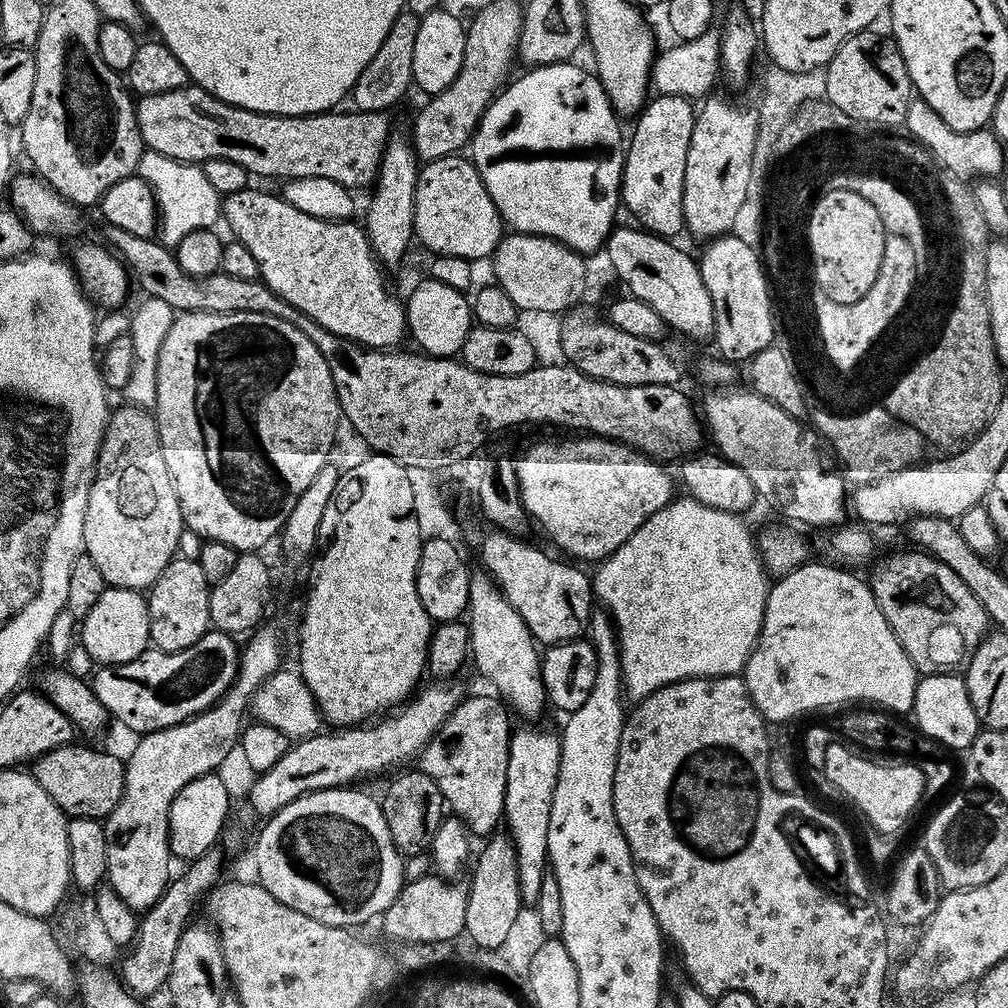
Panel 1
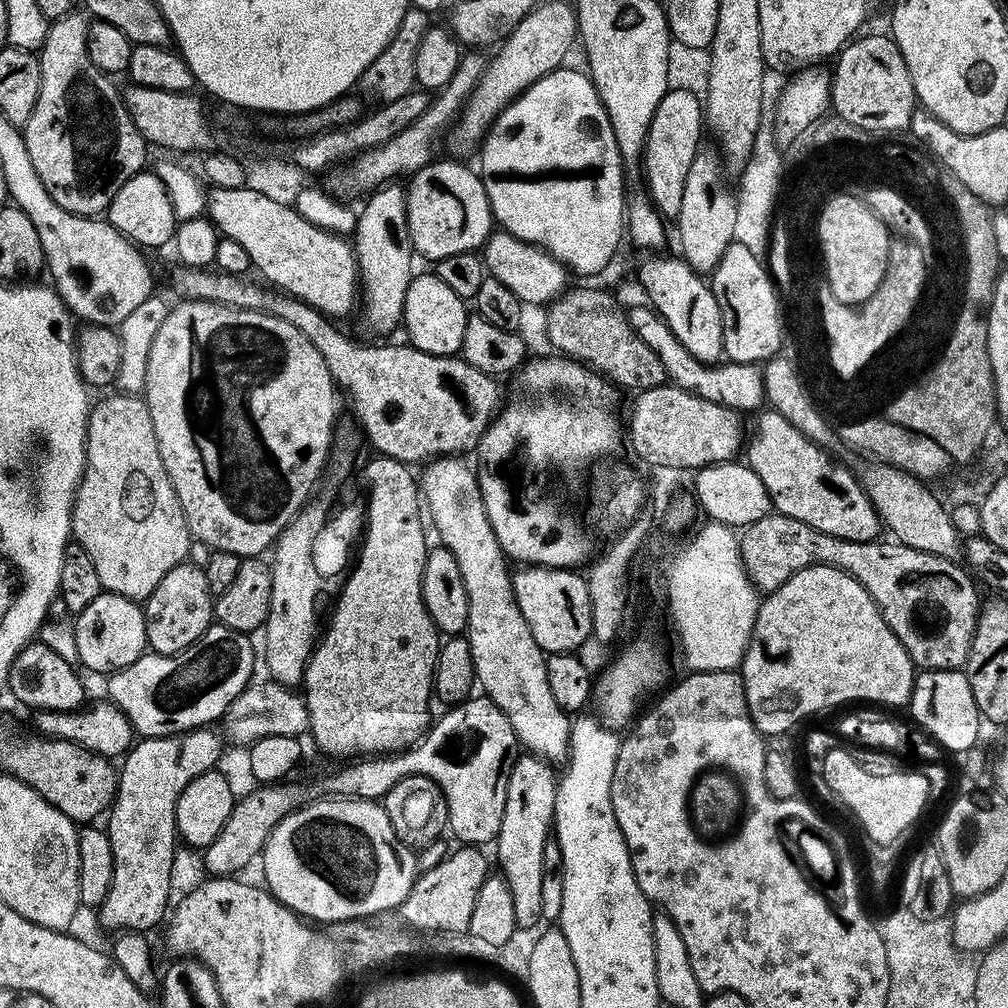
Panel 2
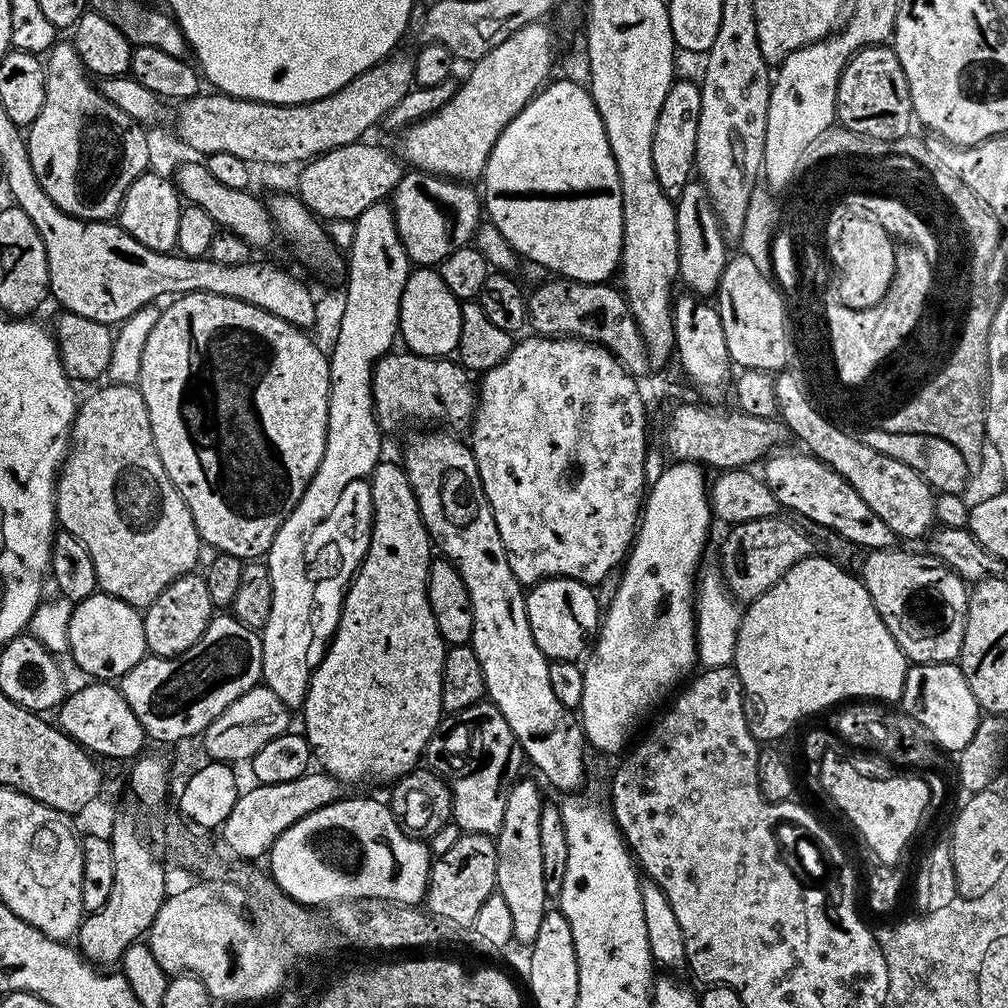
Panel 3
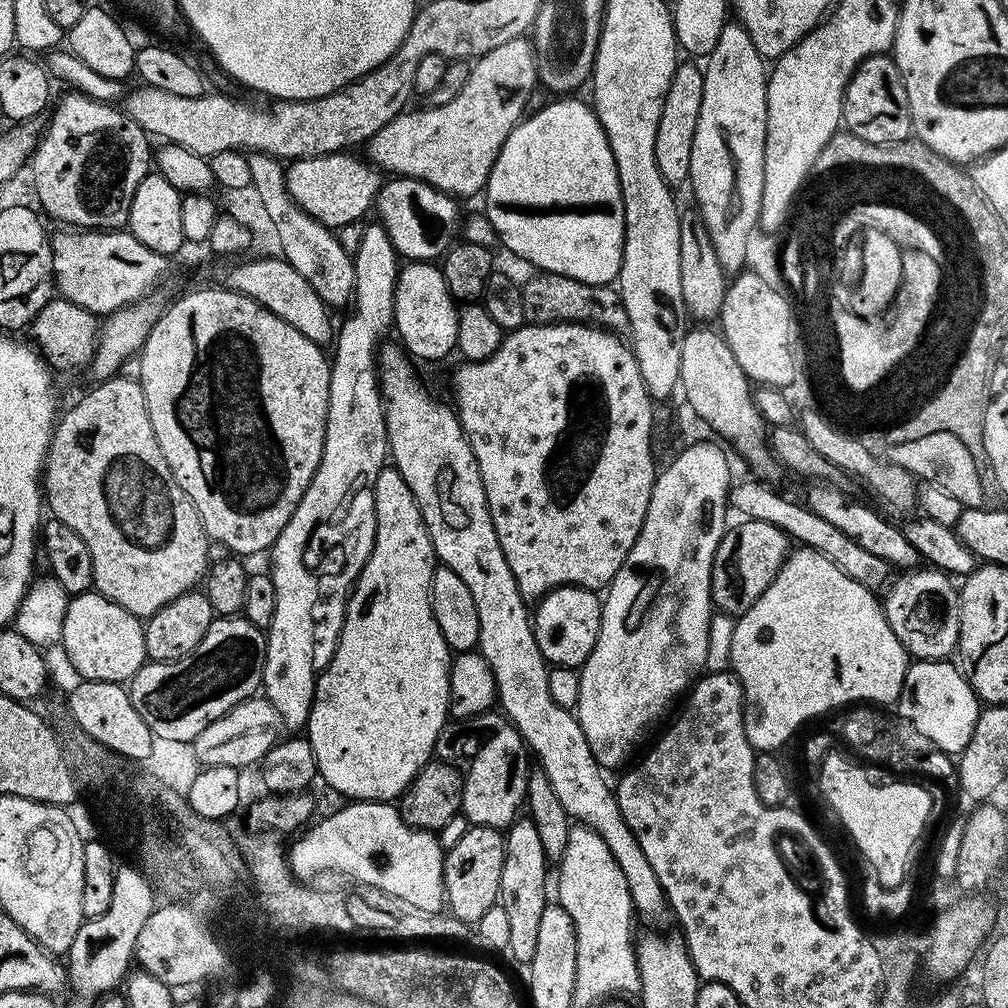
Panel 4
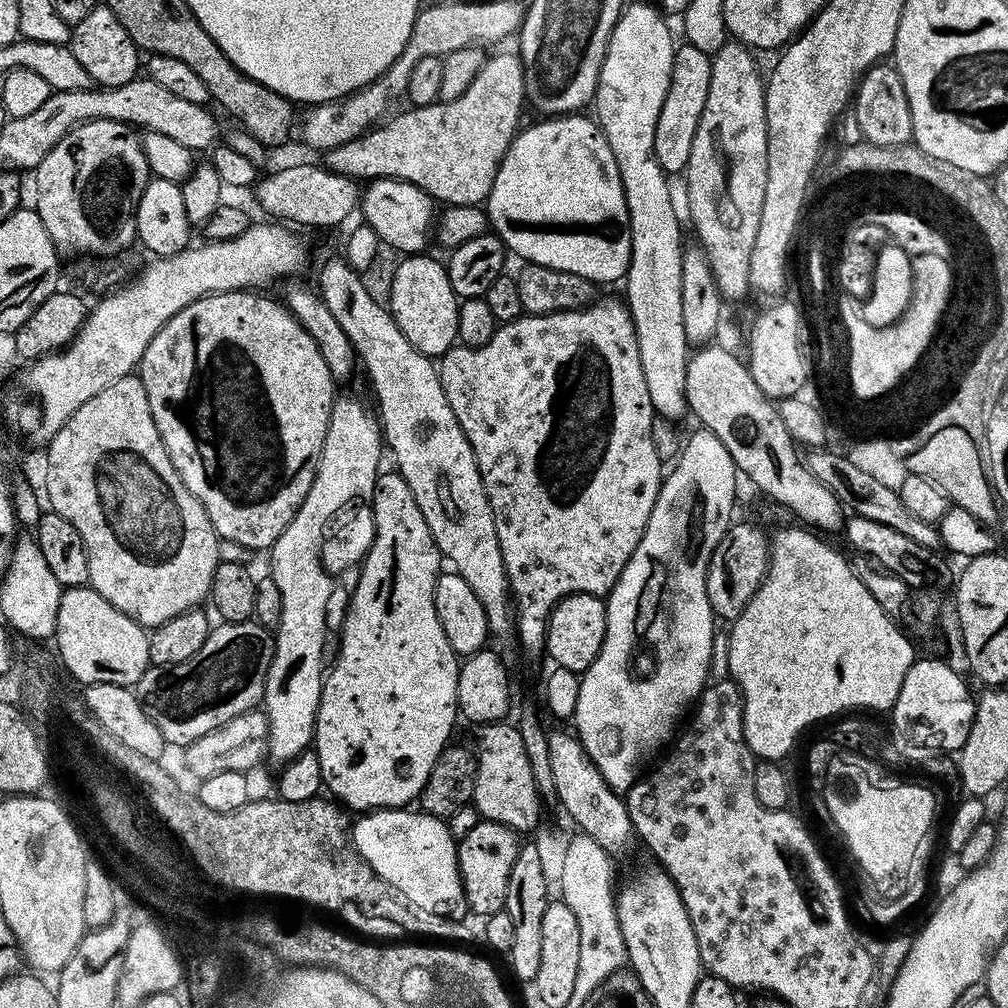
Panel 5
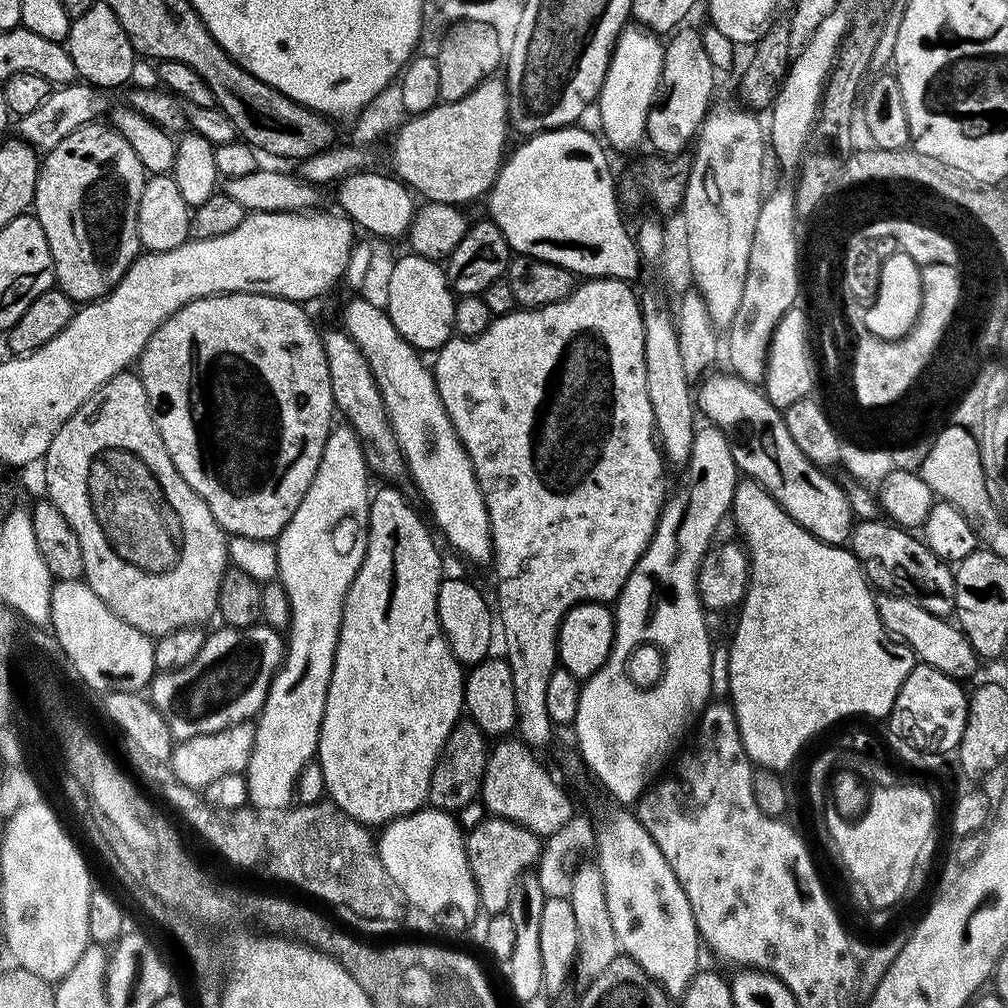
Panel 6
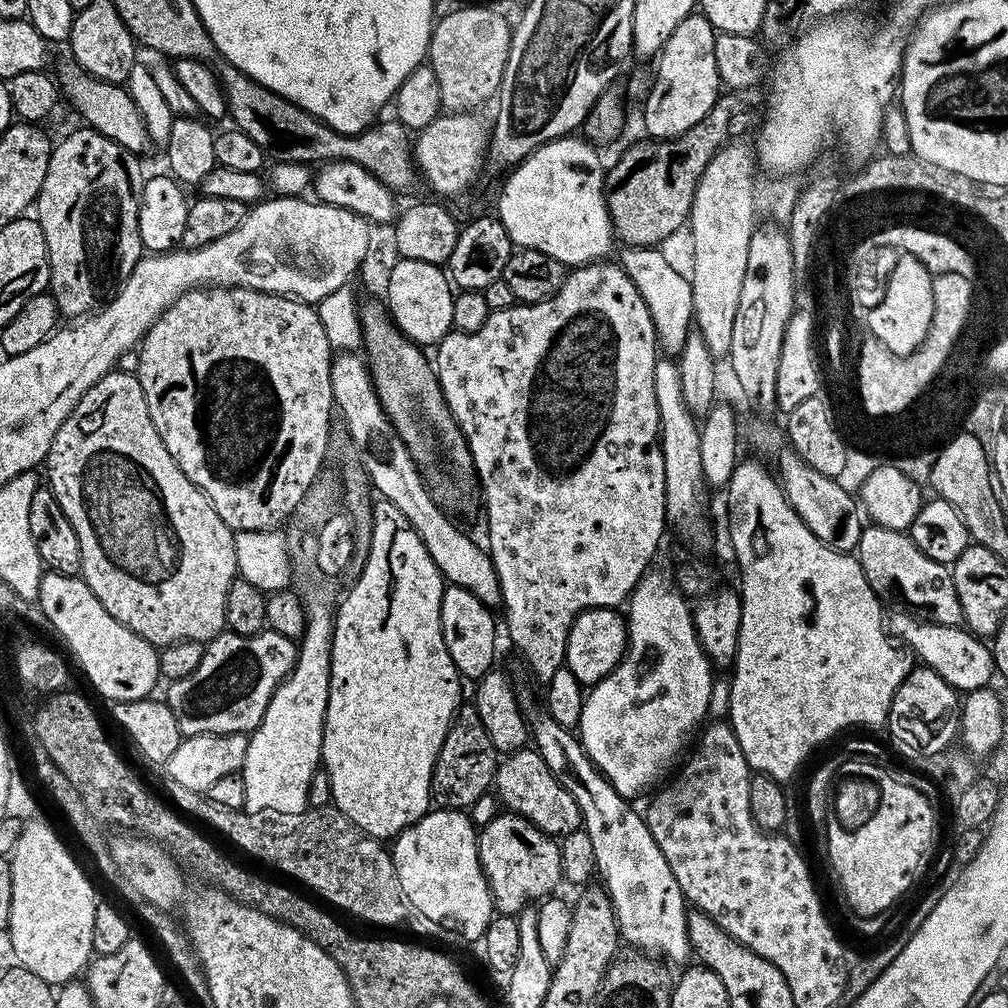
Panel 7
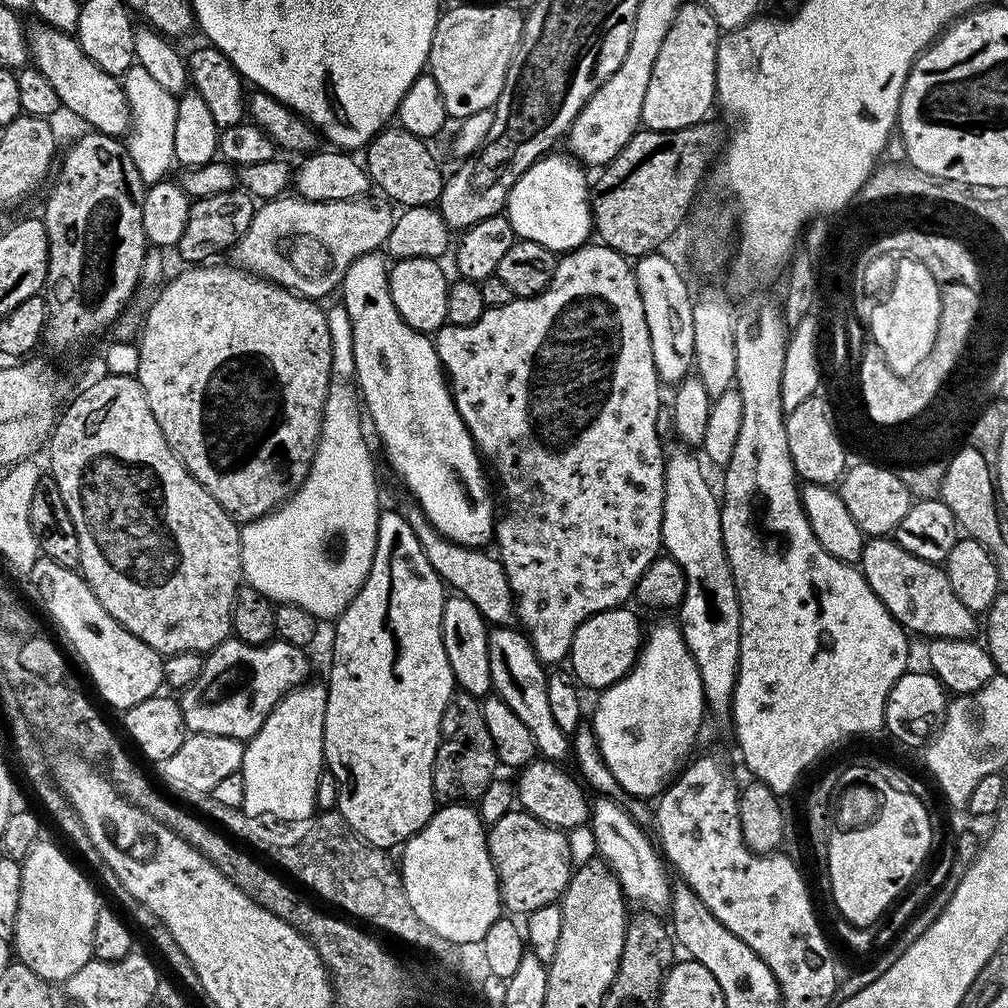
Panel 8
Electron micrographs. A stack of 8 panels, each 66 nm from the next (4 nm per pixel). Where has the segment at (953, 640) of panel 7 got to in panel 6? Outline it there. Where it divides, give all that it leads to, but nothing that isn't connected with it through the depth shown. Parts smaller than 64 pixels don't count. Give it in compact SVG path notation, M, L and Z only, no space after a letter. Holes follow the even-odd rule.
M880 592L875 595L875 606L879 618L890 636L899 638L913 651L913 655L923 664L942 670L948 677L967 680L980 666L980 659L970 642L957 625L951 624L945 617L930 614L922 610L912 599L900 593Z

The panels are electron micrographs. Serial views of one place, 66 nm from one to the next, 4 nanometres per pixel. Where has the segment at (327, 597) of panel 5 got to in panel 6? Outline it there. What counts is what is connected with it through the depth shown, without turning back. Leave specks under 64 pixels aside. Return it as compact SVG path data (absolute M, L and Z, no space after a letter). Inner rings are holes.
M349 426L333 427L328 433L328 441L322 450L322 462L318 466L318 470L314 474L314 482L310 482L310 490L306 494L306 498L302 498L302 502L298 506L298 510L294 510L294 518L290 518L290 522L280 531L280 535L274 541L276 549L276 570L278 573L278 582L286 590L286 594L290 598L290 622L286 629L286 651L284 660L280 663L280 669L277 670L276 676L272 680L270 690L266 694L266 702L262 706L258 719L255 721L254 727L256 737L254 738L254 750L250 754L250 762L248 763L248 798L251 807L261 810L283 810L287 809L293 803L296 795L296 779L302 774L302 770L307 764L313 763L316 756L316 747L320 744L320 727L322 726L322 714L326 710L326 694L330 686L330 678L332 677L332 667L334 666L334 654L338 646L338 634L340 633L340 623L342 622L342 614L344 613L344 599L348 596L348 587L352 584L352 579L356 576L357 565L347 563L342 558L334 558L330 550L329 535L338 525L338 517L344 516L344 512L358 507L368 507L370 499L370 487L368 488L368 478L370 479L370 471L367 462L364 460L364 445L355 430Z

